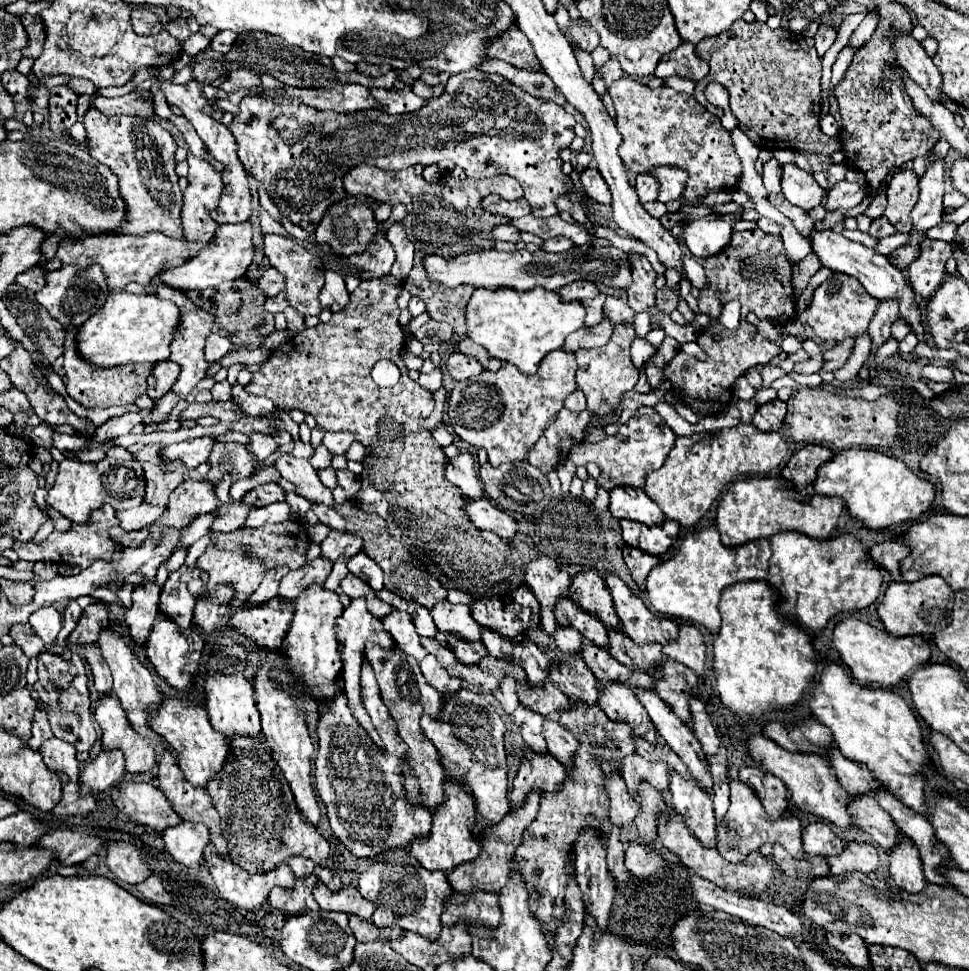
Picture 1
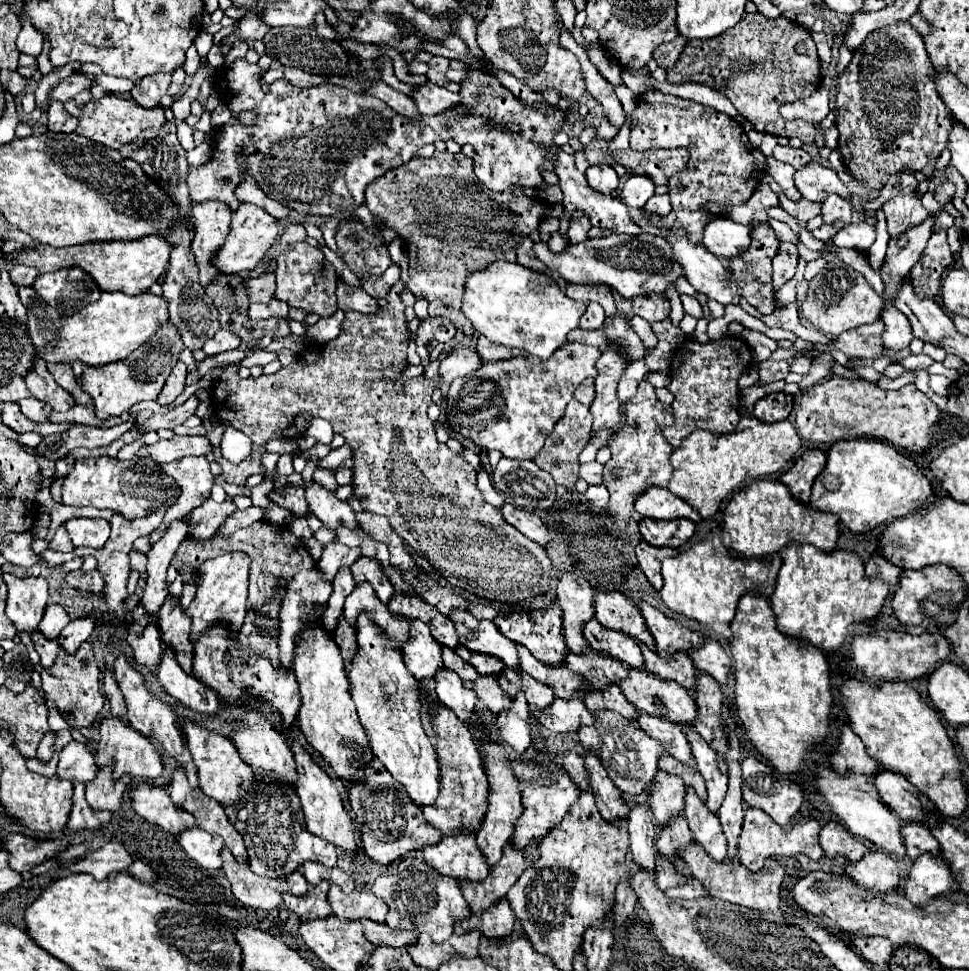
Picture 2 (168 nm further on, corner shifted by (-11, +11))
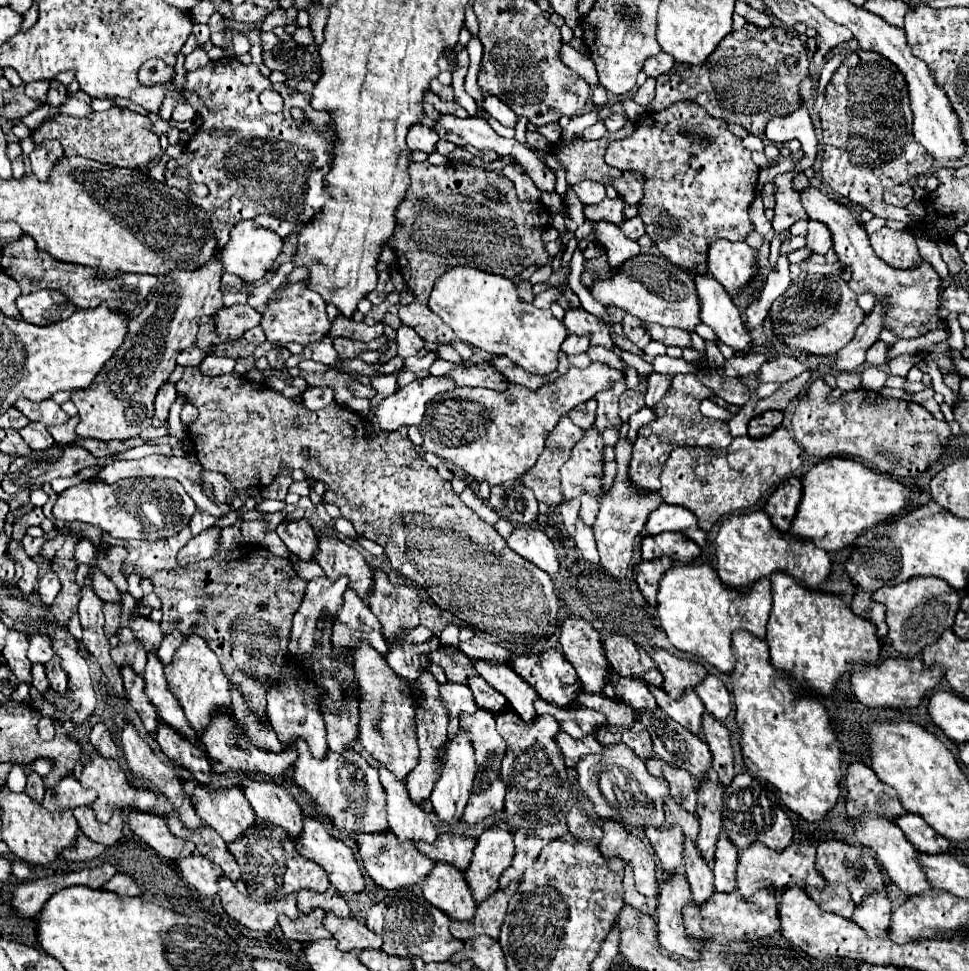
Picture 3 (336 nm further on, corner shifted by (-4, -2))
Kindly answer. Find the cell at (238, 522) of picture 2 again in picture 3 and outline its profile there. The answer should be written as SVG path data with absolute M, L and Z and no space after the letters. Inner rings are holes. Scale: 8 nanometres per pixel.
M208 528L200 532L196 538L192 538L178 554L178 566L188 566L206 558L212 558L216 554L220 540L220 528Z

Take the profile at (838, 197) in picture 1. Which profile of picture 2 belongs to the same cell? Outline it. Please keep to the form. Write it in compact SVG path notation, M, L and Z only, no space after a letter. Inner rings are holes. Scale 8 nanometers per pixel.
M831 195L823 201L821 207L821 215L825 219L825 223L833 223L833 221L845 221L851 223L851 215L853 215L853 205L851 201L847 201L841 195Z

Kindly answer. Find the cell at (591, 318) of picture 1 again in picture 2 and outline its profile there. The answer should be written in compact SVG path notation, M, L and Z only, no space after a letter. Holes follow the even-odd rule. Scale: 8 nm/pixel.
M591 301L591 305L587 305L585 315L581 317L579 327L583 327L583 329L599 329L599 327L603 327L603 323L605 323L603 307L595 305L595 301Z

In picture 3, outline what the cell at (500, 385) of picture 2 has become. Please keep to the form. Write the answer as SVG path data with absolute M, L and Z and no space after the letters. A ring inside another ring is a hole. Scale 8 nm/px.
M594 362L588 368L570 368L564 376L558 376L548 386L532 392L524 386L510 384L506 392L490 388L454 388L438 394L428 402L424 418L418 426L422 434L420 448L432 452L442 460L452 462L464 474L476 482L488 482L500 486L508 480L518 480L530 470L540 452L544 440L556 422L578 404L594 398L624 378L622 370L608 368L606 364Z

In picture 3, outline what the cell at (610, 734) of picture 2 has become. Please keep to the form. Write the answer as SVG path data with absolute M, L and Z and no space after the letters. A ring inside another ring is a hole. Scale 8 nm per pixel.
M608 746L604 748L602 754L592 754L586 756L578 762L576 766L578 772L578 784L582 788L582 792L586 794L586 798L592 802L594 806L594 816L604 820L604 822L620 822L624 824L624 828L628 830L636 830L636 828L648 828L648 826L656 826L658 830L664 826L664 802L668 798L668 782L664 782L664 778L654 778L648 774L644 760L636 758L636 754L628 748L628 746ZM602 776L610 776L612 782L612 792L616 796L614 802L610 802L600 788L600 778Z

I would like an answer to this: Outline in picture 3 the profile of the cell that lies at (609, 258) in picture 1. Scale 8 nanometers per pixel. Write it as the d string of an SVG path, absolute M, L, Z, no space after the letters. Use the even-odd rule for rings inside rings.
M640 254L628 260L628 270L622 270L620 274L612 276L612 280L594 282L590 294L604 306L620 308L646 322L674 326L688 332L694 332L700 324L700 300L696 298L692 274L680 270L680 266L672 266L672 262L662 256Z

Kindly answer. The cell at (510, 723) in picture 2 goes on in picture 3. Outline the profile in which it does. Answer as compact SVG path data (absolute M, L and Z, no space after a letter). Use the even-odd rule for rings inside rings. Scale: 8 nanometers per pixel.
M502 780L492 782L482 792L474 792L470 796L470 802L468 802L466 812L464 812L460 822L466 824L466 826L476 826L476 824L484 822L488 816L492 816L492 814L502 810L504 796L506 796L506 786L504 786Z

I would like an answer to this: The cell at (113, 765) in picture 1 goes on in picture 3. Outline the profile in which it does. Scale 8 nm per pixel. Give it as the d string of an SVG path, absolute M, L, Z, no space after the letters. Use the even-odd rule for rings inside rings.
M82 806L82 808L76 808L74 810L74 818L78 820L80 824L80 830L94 842L100 842L104 846L114 846L120 836L122 836L122 826L124 826L124 820L122 820L122 812L116 812L112 814L110 822L108 824L100 824L96 818L94 818L94 812L90 806Z

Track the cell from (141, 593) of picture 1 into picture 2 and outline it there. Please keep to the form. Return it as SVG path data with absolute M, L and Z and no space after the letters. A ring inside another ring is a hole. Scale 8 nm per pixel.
M135 605L133 609L133 625L129 627L129 645L135 651L135 661L155 671L161 657L161 637L155 621L143 621L143 609Z

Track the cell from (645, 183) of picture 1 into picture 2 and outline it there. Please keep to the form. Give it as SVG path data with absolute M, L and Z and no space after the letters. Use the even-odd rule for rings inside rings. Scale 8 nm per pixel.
M631 175L631 179L625 181L621 189L621 199L629 207L643 207L649 197L655 193L655 183L649 181L649 177L643 175Z

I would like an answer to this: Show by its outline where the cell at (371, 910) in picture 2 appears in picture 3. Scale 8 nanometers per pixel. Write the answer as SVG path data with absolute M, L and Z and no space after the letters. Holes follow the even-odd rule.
M326 912L324 918L324 926L326 930L330 930L338 942L338 948L342 952L352 952L352 950L380 950L382 946L382 938L376 936L374 932L370 932L364 924L360 924L354 918L342 920L336 918L336 914Z

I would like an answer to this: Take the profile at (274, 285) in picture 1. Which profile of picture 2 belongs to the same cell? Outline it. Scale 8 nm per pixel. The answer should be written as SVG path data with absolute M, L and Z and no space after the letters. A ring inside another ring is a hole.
M265 271L255 279L249 279L247 283L251 301L261 301L261 303L269 303L269 299L275 293L275 271Z

